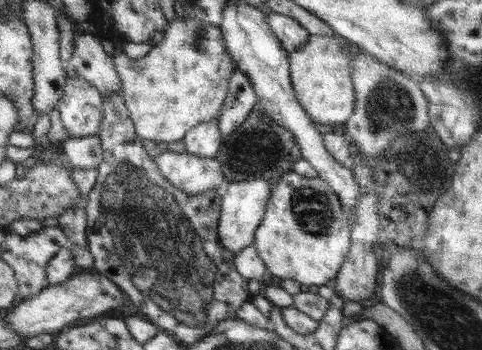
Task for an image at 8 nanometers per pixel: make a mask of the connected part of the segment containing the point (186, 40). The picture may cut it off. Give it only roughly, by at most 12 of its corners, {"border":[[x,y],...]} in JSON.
{"border":[[175,16],[142,59],[114,54],[141,139],[220,119],[224,31]]}

